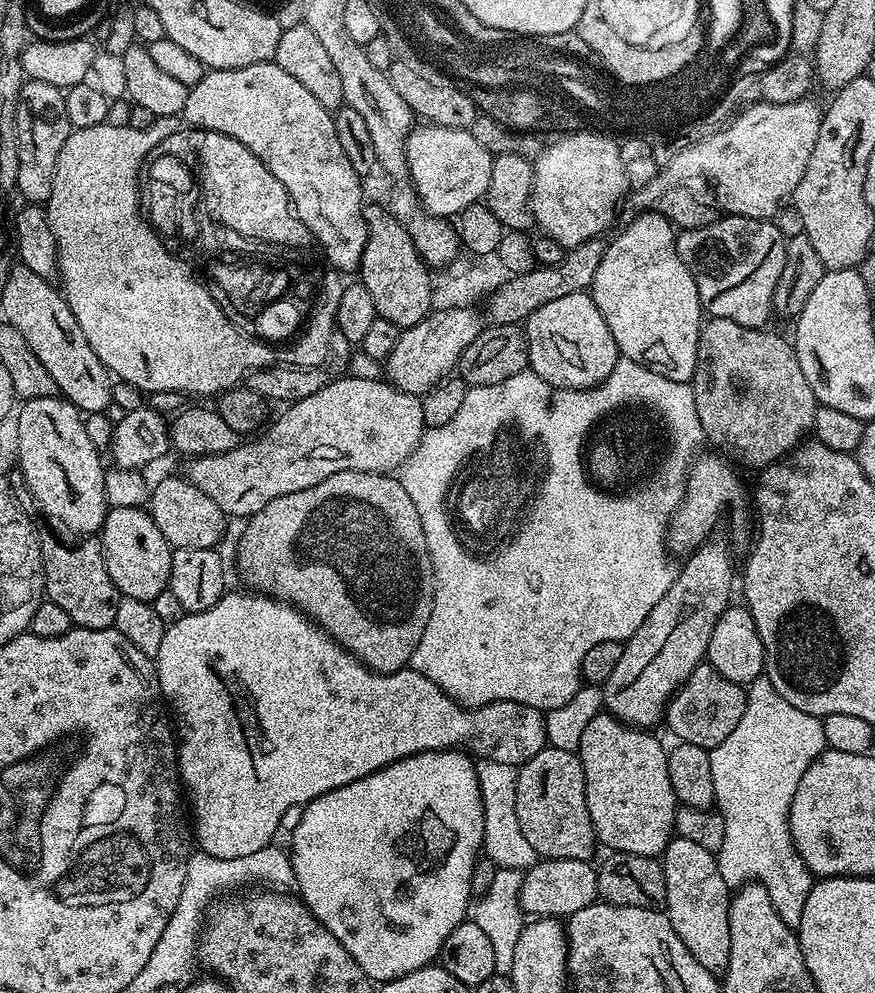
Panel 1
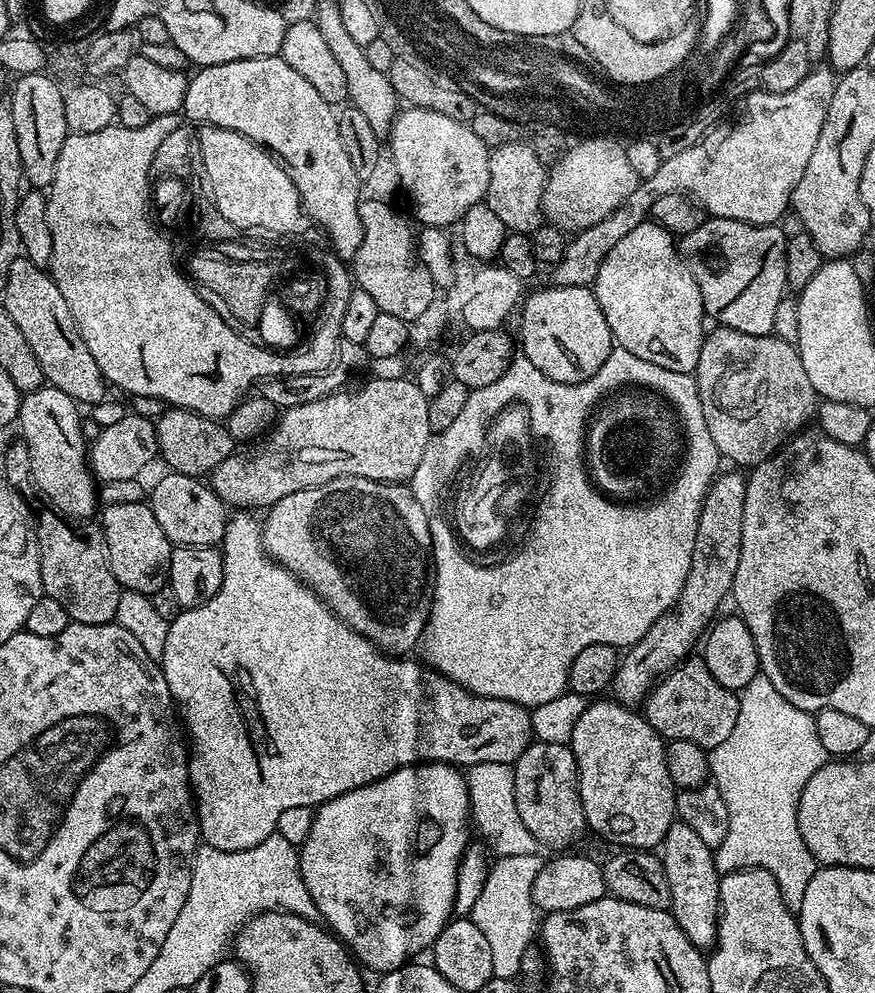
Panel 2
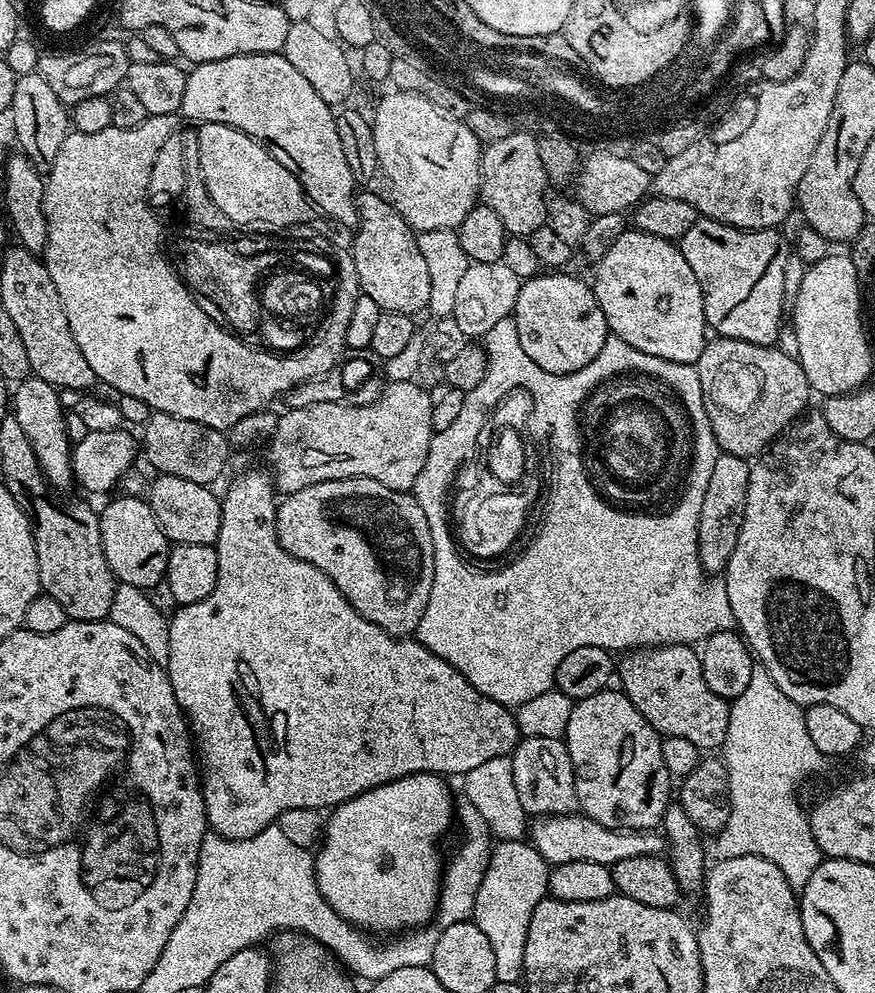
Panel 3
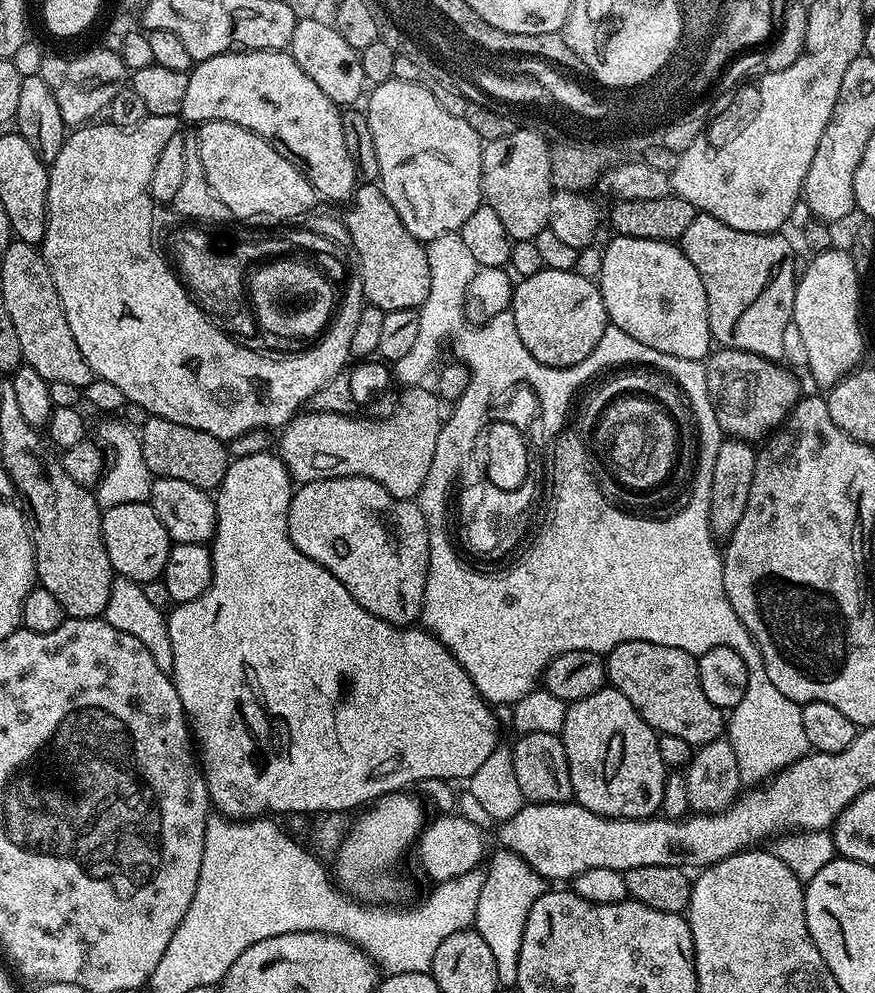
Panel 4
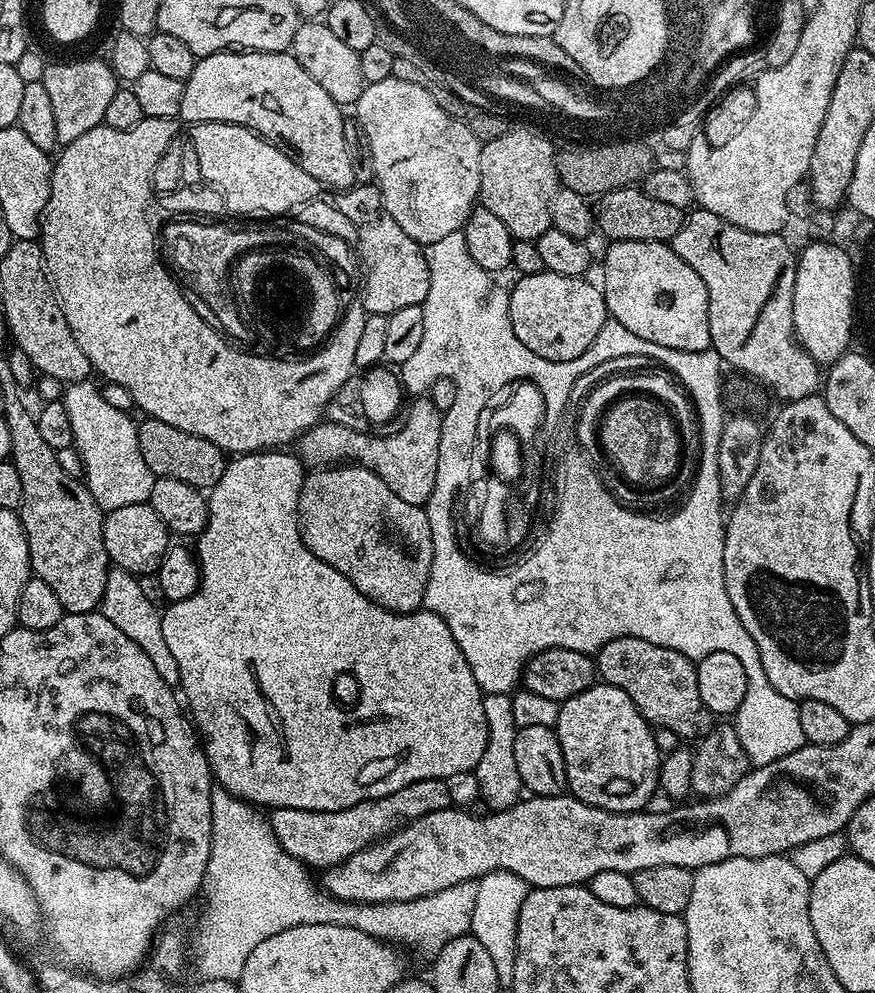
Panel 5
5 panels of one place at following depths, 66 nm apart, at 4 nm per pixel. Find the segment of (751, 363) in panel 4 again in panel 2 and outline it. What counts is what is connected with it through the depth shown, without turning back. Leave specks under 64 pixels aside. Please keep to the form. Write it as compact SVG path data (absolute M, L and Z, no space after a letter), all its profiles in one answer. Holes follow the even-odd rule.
M716 326L705 335L702 348L698 354L698 366L694 373L696 377L696 385L698 386L699 401L702 403L702 414L706 421L706 428L710 433L710 438L713 439L715 448L718 449L723 459L728 459L740 468L753 468L766 460L766 458L777 452L791 439L801 431L807 424L808 420L815 415L818 407L818 397L816 391L810 383L810 378L807 377L806 370L803 369L799 349L788 339L788 341L776 336L777 334L769 335L752 335L744 334L738 330L730 330L729 327Z

